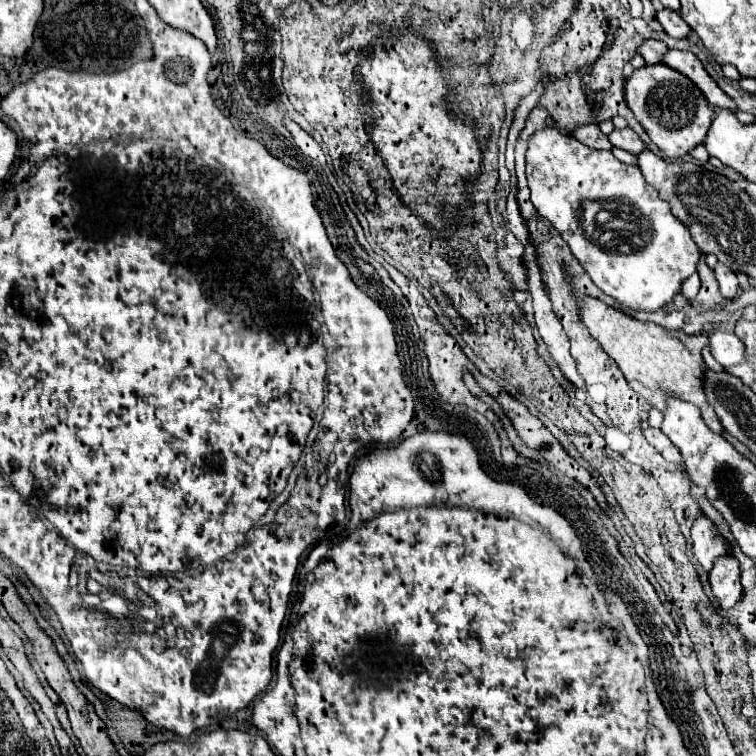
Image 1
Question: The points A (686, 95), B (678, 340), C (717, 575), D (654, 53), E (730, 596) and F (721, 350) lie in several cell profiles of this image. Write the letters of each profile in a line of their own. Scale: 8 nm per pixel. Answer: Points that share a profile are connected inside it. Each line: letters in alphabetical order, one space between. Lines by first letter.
A
B
C E
D
F

